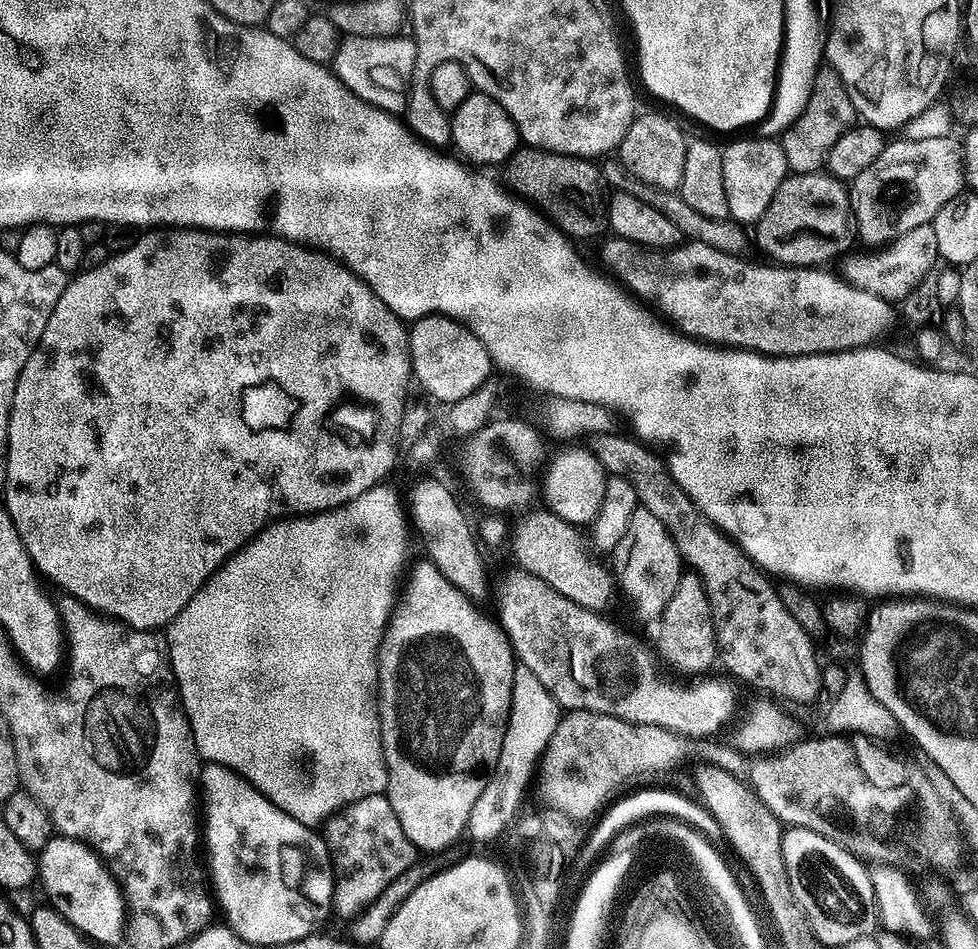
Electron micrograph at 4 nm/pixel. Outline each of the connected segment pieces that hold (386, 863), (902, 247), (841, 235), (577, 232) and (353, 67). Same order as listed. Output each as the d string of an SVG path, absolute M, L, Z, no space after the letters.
M387 795L357 800L340 818L330 836L334 868L338 873L334 912L337 917L351 918L371 906L394 878L417 863L418 850L410 838L406 838L402 822L398 822L398 814L394 814L394 806L390 806Z
M931 224L914 226L914 230L906 230L906 234L891 244L869 252L872 252L869 256L848 254L843 257L843 279L855 288L879 294L886 301L900 302L911 297L917 285L925 281L927 276L924 275L938 264L938 234L934 234Z
M824 170L789 175L788 179L782 182L764 217L755 225L754 231L761 250L769 256L767 259L777 265L807 269L831 265L828 263L835 256L843 257L851 249L848 247L851 246L852 240L854 244L854 217L845 181L835 180Z
M521 146L503 165L507 187L515 195L531 203L536 211L552 221L565 236L573 241L603 237L609 231L606 185L602 172L591 159L547 152L541 148Z
M407 35L382 38L347 37L336 52L334 71L350 91L384 112L400 114L408 105L411 78L416 69L416 41Z

